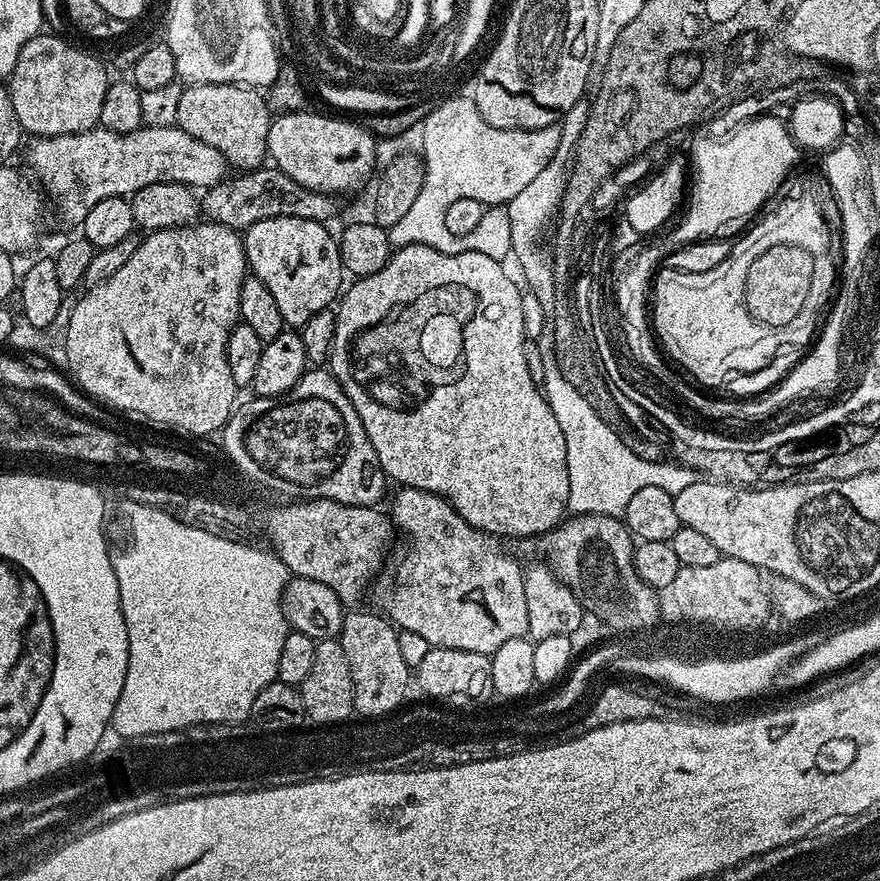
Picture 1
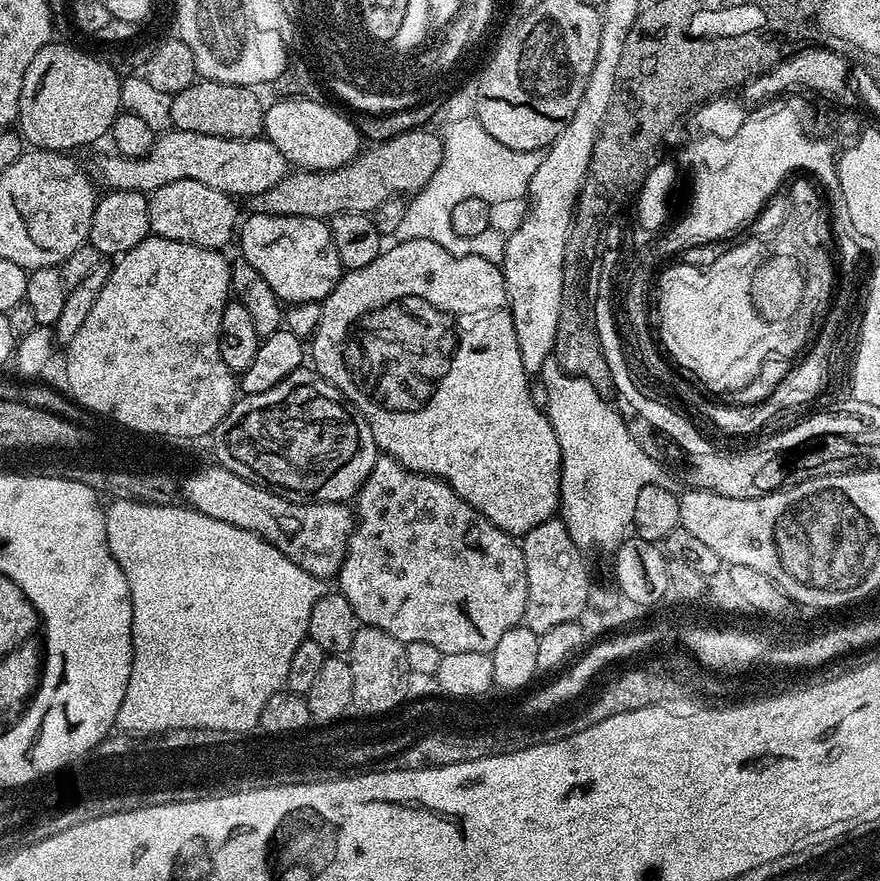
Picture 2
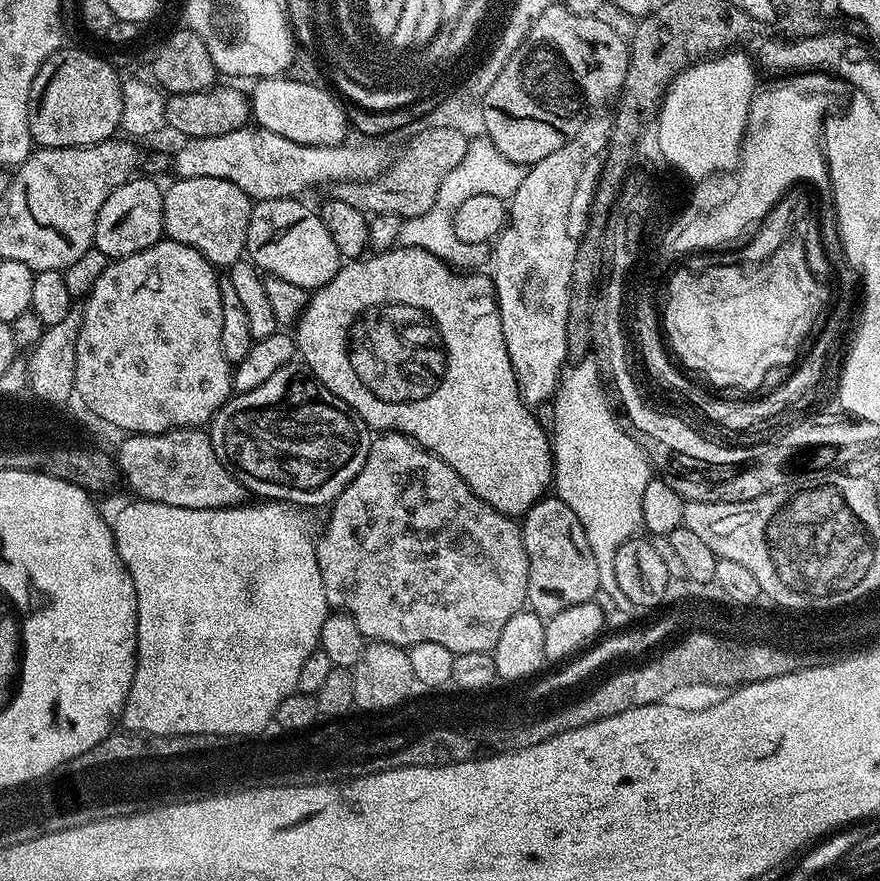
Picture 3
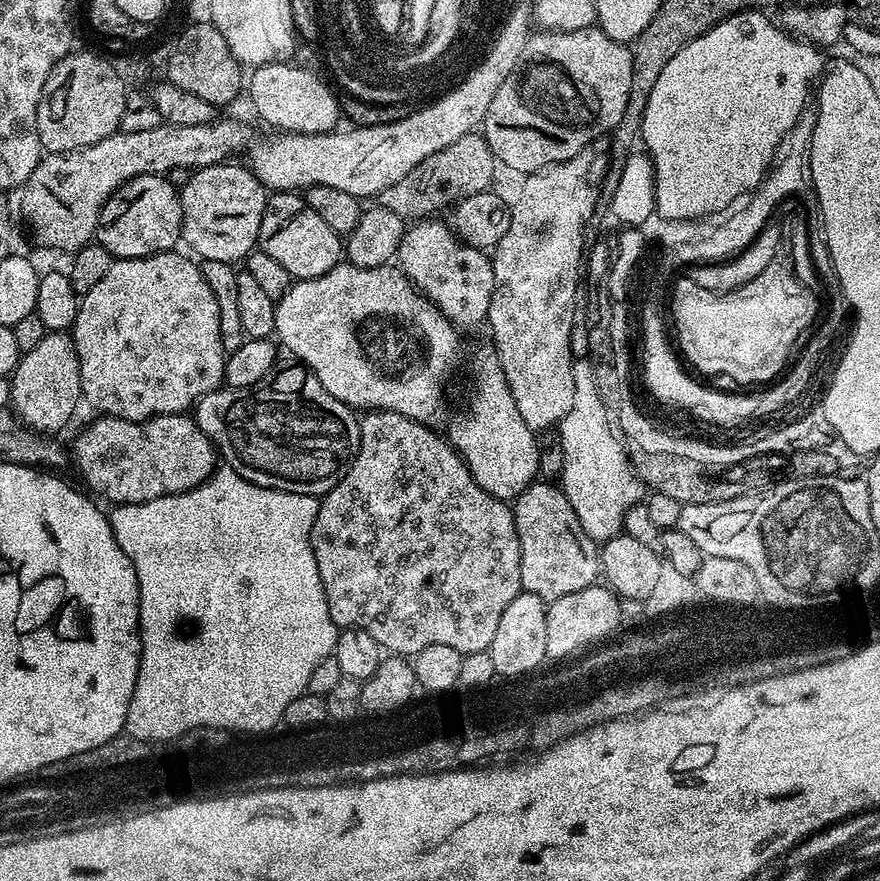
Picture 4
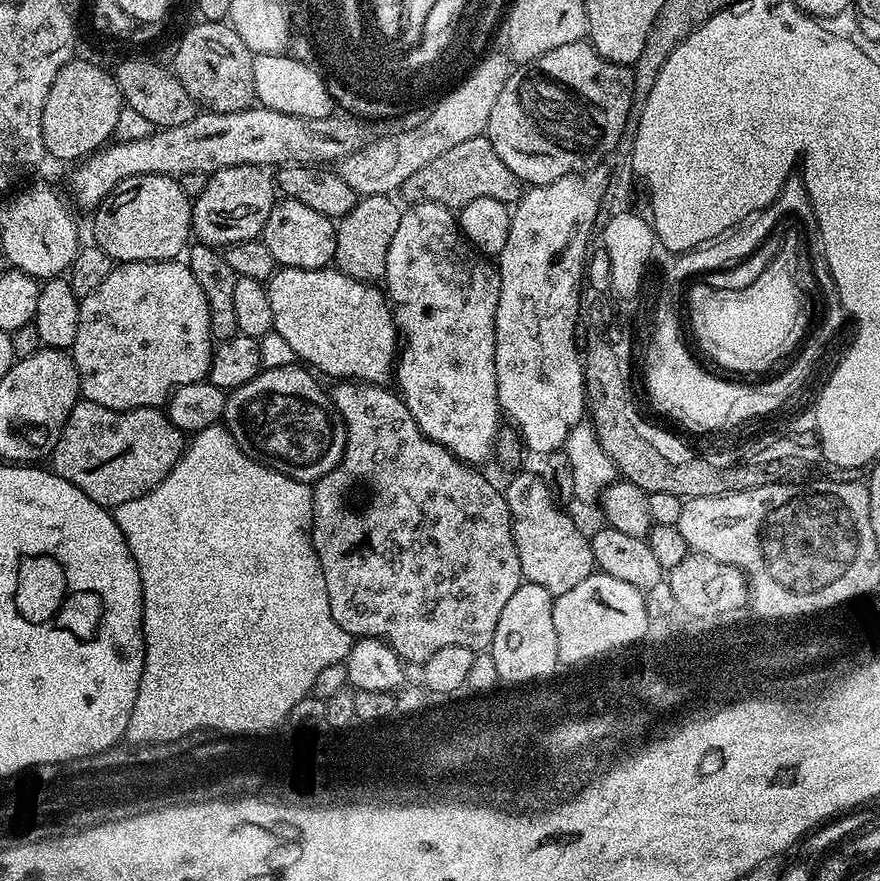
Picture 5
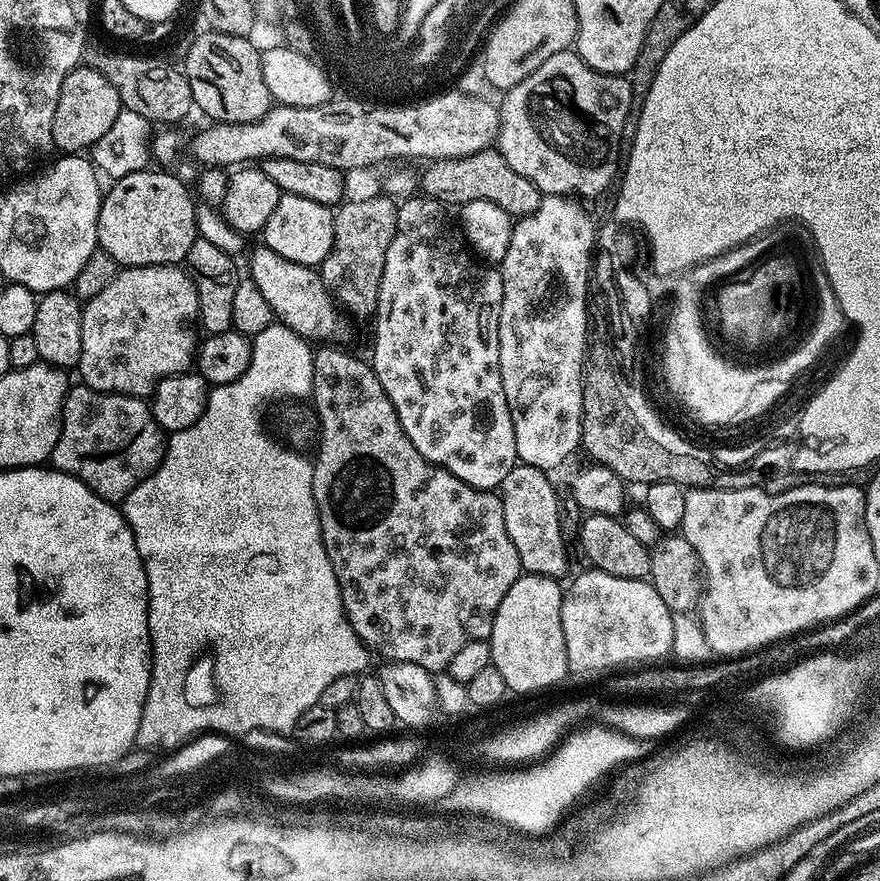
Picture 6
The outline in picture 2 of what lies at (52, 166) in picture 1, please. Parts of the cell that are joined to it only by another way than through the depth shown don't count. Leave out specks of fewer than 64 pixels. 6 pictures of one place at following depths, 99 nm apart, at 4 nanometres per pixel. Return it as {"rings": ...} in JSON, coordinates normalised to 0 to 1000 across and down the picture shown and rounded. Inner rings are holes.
{"rings":[[[203,148],[185,151],[166,177],[126,176],[114,186],[113,208],[118,208],[117,212],[123,216],[148,216],[165,220],[172,220],[193,207],[219,204],[243,211],[243,216],[265,225],[285,225],[320,207],[320,202],[330,194],[326,179],[318,174],[316,166],[302,157],[272,159]]]}

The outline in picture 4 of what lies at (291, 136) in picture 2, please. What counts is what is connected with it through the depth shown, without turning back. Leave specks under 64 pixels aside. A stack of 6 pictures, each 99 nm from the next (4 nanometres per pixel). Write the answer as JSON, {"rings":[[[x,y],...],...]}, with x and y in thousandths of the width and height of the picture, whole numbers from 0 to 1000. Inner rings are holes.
{"rings":[[[333,70],[298,73],[288,76],[285,82],[286,92],[281,92],[280,104],[282,102],[286,108],[292,129],[309,144],[306,146],[351,154],[378,149],[385,142],[382,140],[388,140],[386,114],[373,101],[366,85],[341,77]]]}

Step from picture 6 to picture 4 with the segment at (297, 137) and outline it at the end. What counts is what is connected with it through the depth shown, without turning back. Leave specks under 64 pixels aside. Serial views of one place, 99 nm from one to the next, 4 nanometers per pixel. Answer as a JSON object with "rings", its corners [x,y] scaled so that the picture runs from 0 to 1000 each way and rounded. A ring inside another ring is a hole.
{"rings":[[[247,134],[240,141],[230,143],[198,143],[183,138],[175,148],[152,148],[138,150],[133,148],[116,161],[107,161],[107,166],[90,168],[83,173],[61,173],[51,176],[45,186],[34,198],[34,202],[25,211],[27,218],[27,245],[32,254],[41,263],[50,267],[50,277],[55,281],[69,281],[76,288],[85,287],[95,280],[109,267],[111,247],[116,243],[116,234],[145,204],[155,200],[189,198],[199,191],[222,193],[240,186],[253,186],[267,173],[276,174],[288,158],[286,150],[273,136],[253,136]]]}

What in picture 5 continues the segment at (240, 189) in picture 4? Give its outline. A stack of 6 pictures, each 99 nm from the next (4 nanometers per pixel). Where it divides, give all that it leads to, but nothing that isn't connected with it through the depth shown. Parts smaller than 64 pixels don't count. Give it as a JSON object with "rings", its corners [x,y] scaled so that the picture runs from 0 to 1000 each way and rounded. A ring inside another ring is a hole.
{"rings":[[[276,186],[275,188],[261,188],[260,191],[253,191],[247,195],[240,196],[236,202],[236,207],[230,220],[225,220],[218,227],[218,262],[220,264],[222,271],[230,277],[239,277],[242,281],[247,284],[253,284],[261,277],[277,277],[281,272],[290,272],[292,269],[299,264],[300,258],[302,257],[302,247],[307,247],[307,238],[316,229],[316,215],[311,208],[310,201],[308,199],[303,200],[301,192],[293,186]]]}

